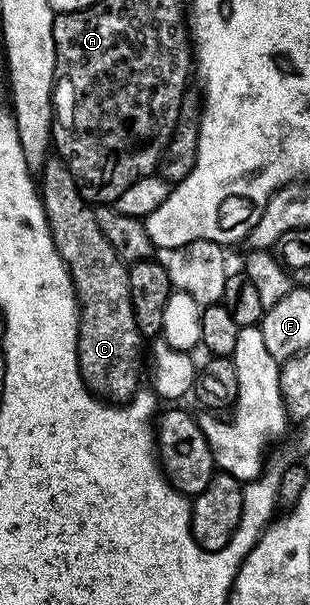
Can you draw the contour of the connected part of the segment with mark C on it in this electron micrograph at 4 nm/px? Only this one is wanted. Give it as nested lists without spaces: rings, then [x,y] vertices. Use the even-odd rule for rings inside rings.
[[[57,155],[48,156],[40,171],[40,196],[54,246],[70,272],[78,299],[80,375],[95,397],[111,403],[129,402],[144,381],[144,338],[132,315],[127,262],[121,261],[112,251],[112,243],[104,239],[94,209],[82,198],[72,171]]]

